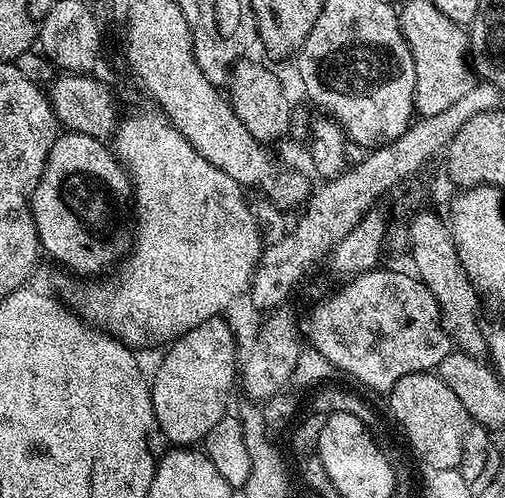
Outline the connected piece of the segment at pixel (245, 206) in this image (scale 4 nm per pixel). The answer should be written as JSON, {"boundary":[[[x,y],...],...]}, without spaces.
{"boundary":[[[152,110],[152,112],[139,112],[136,116],[131,116],[128,118],[120,119],[114,133],[113,133],[113,141],[115,140],[115,144],[113,143],[113,151],[116,156],[119,157],[119,161],[122,162],[124,168],[127,169],[127,175],[131,178],[131,183],[133,185],[133,205],[135,204],[135,245],[131,248],[131,253],[127,256],[127,261],[124,262],[123,265],[120,263],[118,265],[119,273],[116,274],[112,280],[103,280],[107,278],[99,278],[96,279],[94,282],[87,282],[87,284],[83,288],[83,292],[79,292],[76,294],[72,300],[69,300],[70,307],[74,309],[78,315],[82,316],[84,320],[87,321],[88,324],[104,331],[107,333],[108,336],[120,340],[121,343],[127,345],[128,348],[132,350],[140,350],[139,348],[147,348],[150,344],[163,344],[162,346],[170,345],[172,342],[179,339],[181,336],[186,336],[189,330],[193,330],[197,326],[201,326],[201,322],[205,322],[206,320],[211,320],[214,316],[223,316],[226,313],[226,308],[230,306],[231,303],[234,302],[235,299],[238,298],[239,295],[246,293],[251,286],[251,280],[254,278],[255,270],[260,265],[260,260],[264,256],[264,249],[265,245],[263,242],[262,234],[259,232],[258,224],[255,221],[254,210],[252,205],[249,203],[249,196],[248,193],[245,191],[245,188],[242,184],[238,184],[236,180],[233,178],[229,178],[229,174],[225,174],[225,170],[221,170],[217,166],[213,166],[213,162],[209,162],[201,155],[198,150],[187,139],[184,138],[181,133],[177,131],[171,123],[167,121],[166,116],[163,115],[162,112],[158,110]]]}

